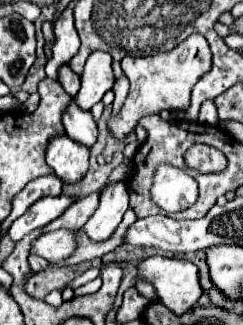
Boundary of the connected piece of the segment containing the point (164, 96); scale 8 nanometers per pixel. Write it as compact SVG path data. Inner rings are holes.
M194 33L168 53L156 53L150 57L126 55L120 65L124 75L130 79L130 93L120 113L108 119L108 131L118 141L128 137L136 129L142 117L158 115L160 111L186 111L190 105L190 91L198 83L198 79L210 71L212 59L210 59L210 47L206 45L206 39Z

